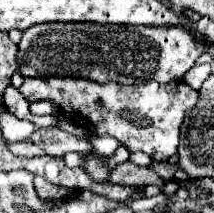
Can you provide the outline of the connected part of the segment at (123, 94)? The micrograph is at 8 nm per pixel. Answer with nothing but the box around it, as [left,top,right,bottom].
[20,79,198,161]

